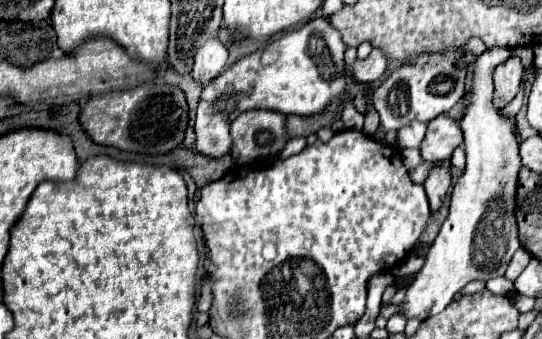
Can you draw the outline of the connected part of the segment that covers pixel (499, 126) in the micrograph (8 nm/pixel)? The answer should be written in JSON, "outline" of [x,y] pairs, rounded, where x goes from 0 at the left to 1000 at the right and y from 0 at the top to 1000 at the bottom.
{"outline":[[[906,145],[880,162],[865,192],[869,286],[851,351],[862,493],[836,552],[828,640],[792,729],[780,794],[766,811],[751,853],[740,912],[751,941],[769,935],[780,947],[795,929],[806,929],[862,835],[880,823],[902,829],[910,817],[932,811],[946,746],[961,729],[950,646],[954,522],[961,504],[958,404],[950,357],[932,345],[924,322],[910,316],[910,209],[935,168],[943,168],[939,145]]]}

